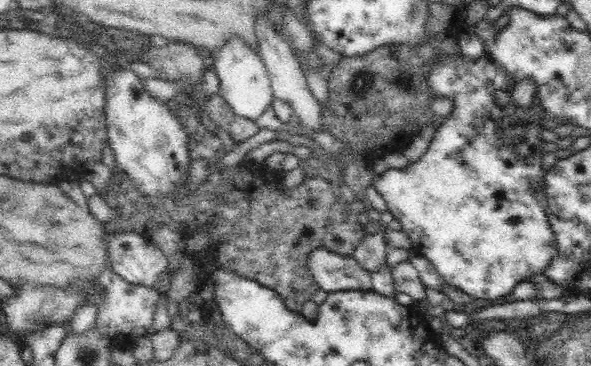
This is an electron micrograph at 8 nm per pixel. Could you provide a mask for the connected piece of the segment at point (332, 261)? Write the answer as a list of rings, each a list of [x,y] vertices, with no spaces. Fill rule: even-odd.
[[[323,245],[316,246],[308,254],[307,266],[312,280],[325,292],[372,291],[372,275],[352,256],[334,253]]]

